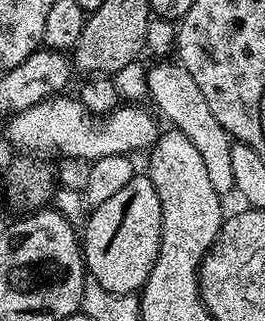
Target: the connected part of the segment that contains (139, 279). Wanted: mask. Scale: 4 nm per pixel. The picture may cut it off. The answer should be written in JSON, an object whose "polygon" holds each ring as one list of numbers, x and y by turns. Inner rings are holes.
{"polygon":[[146,175,132,177,122,191,114,191,106,203,95,206,87,214,82,229,84,263,91,280,96,281,111,293,136,293,143,289,160,250,160,228,162,227,162,207,158,203,158,191]]}

